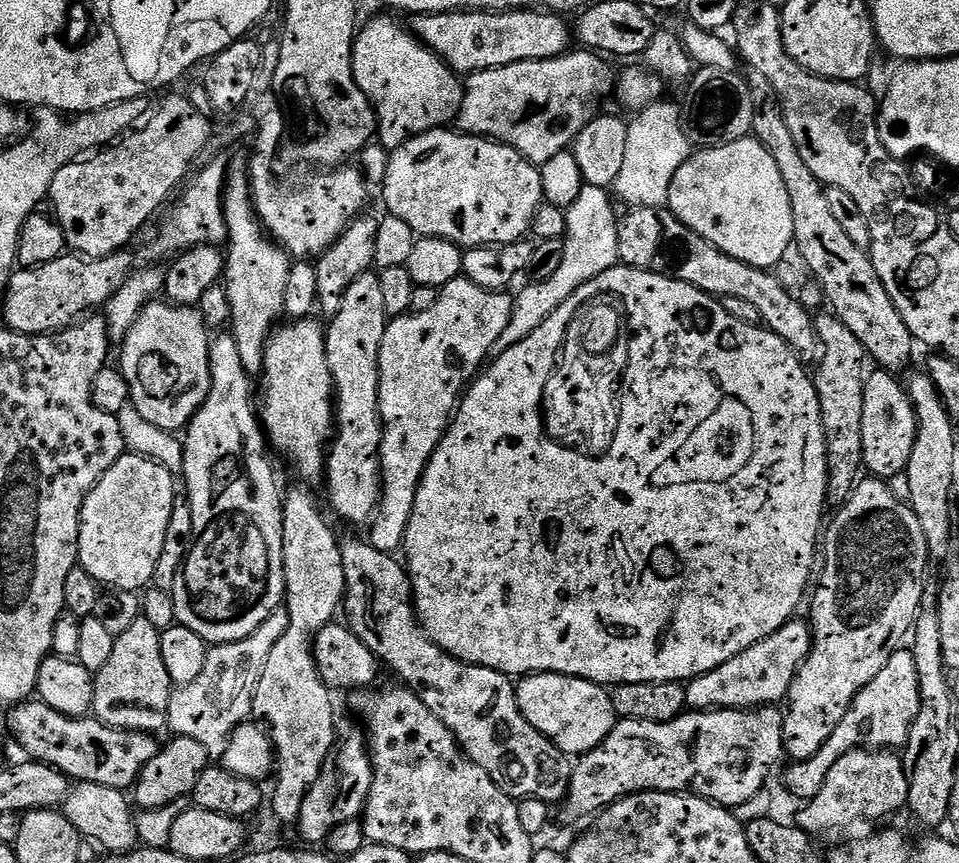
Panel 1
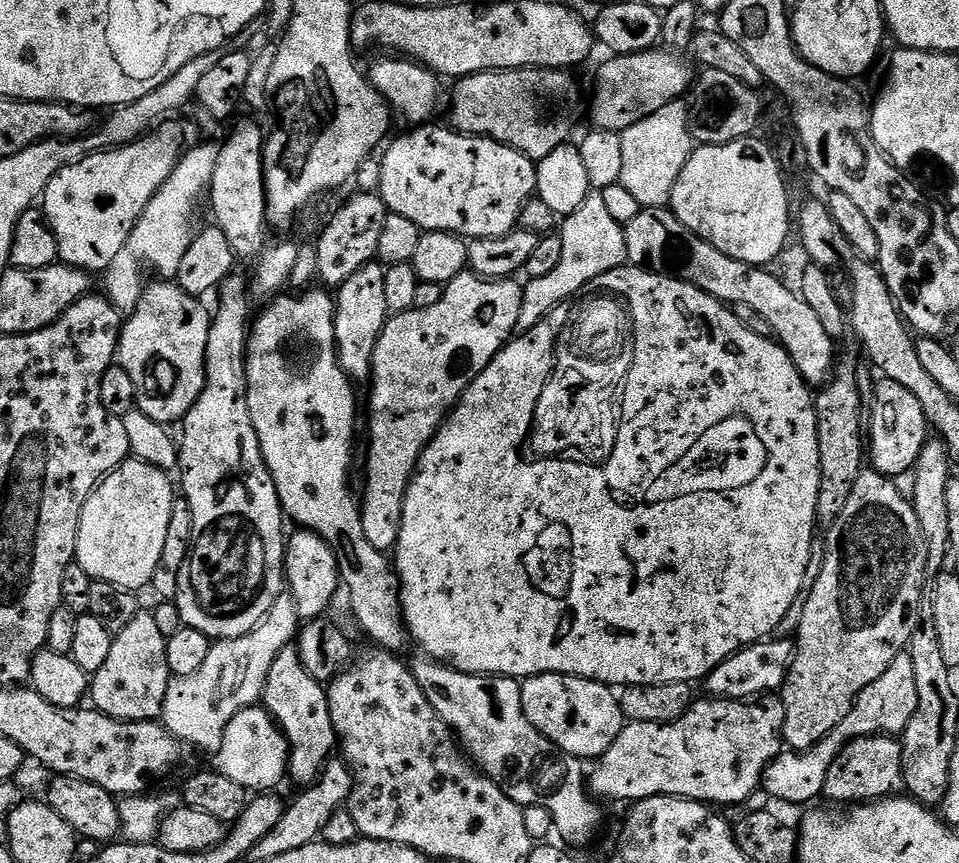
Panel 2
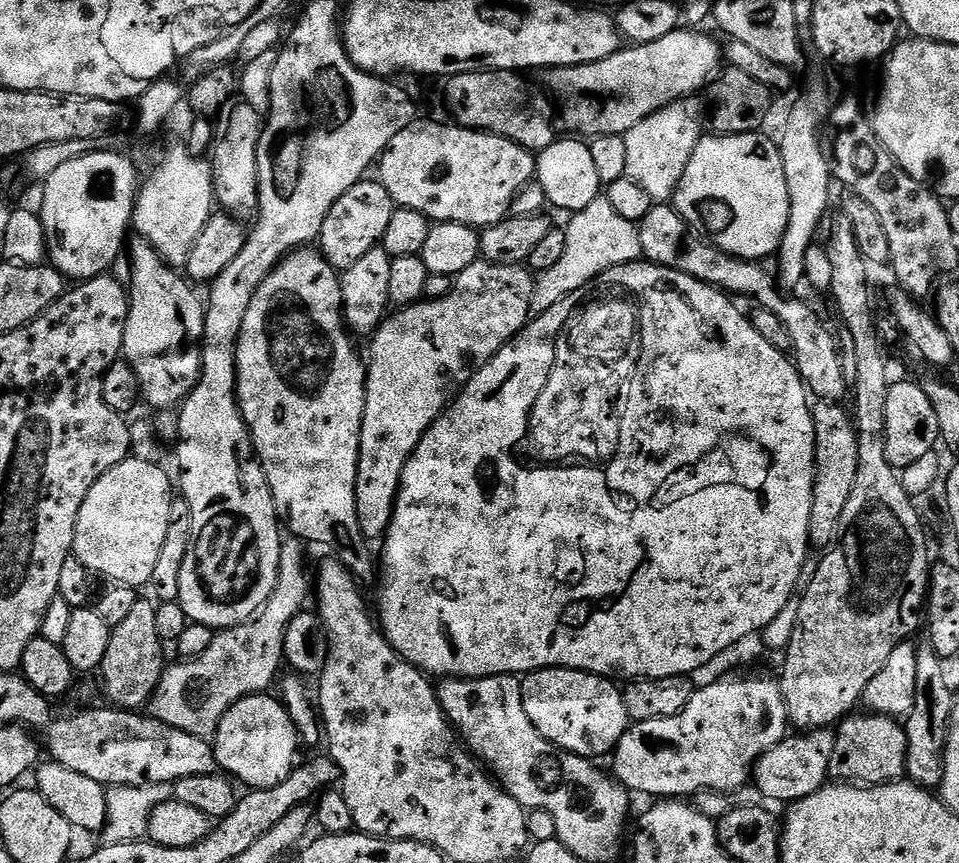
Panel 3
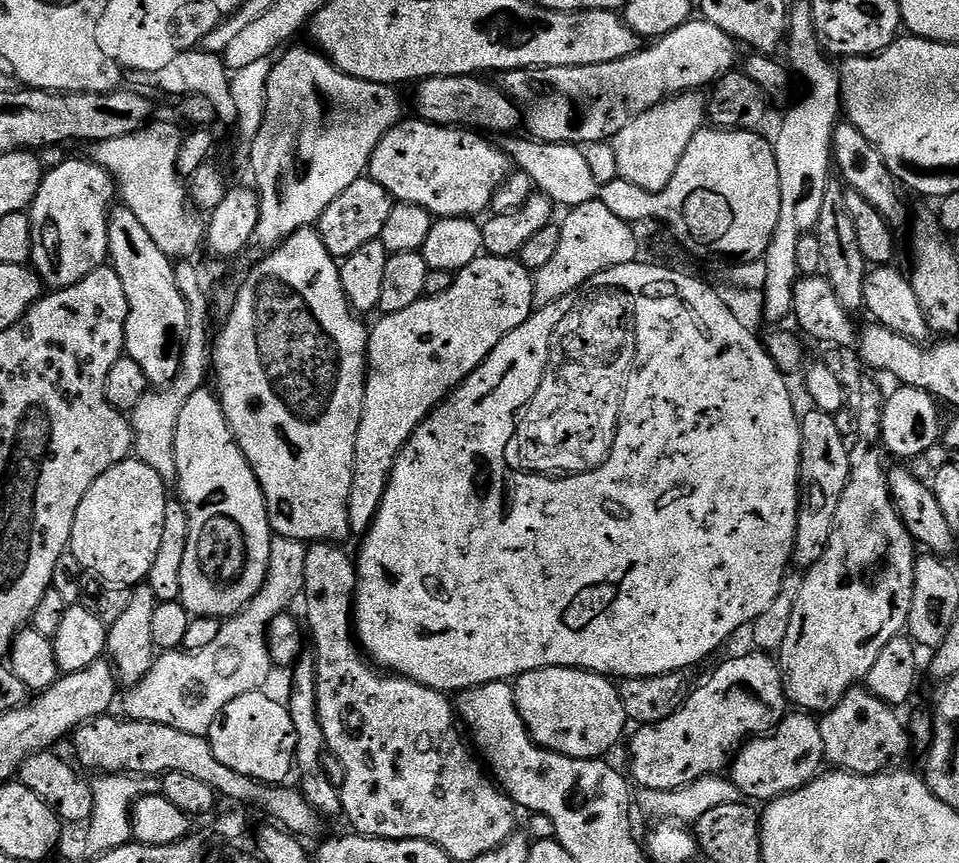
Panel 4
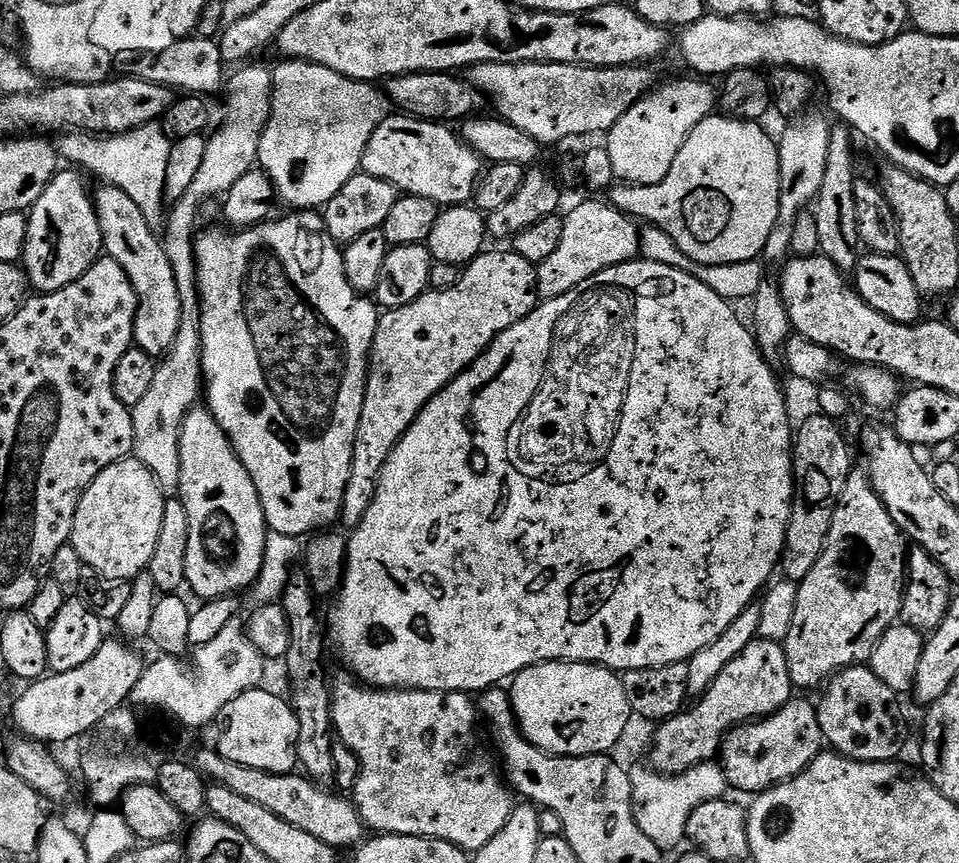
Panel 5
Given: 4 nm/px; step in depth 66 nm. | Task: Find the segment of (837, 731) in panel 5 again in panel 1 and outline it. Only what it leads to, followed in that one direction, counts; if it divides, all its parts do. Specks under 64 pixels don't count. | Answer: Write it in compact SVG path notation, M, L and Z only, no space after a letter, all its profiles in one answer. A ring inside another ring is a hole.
M856 748L853 752L842 754L834 766L830 766L830 774L826 774L822 790L812 800L807 801L807 808L798 819L799 827L809 836L819 838L828 832L828 828L856 828L859 824L876 824L887 816L892 816L905 803L904 766L901 757L892 750L869 750Z

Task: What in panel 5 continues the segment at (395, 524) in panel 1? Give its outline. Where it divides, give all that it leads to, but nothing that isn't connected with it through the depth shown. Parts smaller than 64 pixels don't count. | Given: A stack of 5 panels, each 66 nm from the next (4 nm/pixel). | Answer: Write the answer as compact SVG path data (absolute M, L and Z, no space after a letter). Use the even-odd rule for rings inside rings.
M485 250L475 256L461 271L460 281L446 290L429 290L412 304L385 311L372 343L368 385L364 391L364 405L356 431L352 451L350 480L340 510L340 520L348 530L358 527L374 494L386 458L402 438L402 434L415 422L421 410L448 385L455 376L465 372L487 350L498 334L514 326L536 309L538 303L538 268L517 252L491 252Z

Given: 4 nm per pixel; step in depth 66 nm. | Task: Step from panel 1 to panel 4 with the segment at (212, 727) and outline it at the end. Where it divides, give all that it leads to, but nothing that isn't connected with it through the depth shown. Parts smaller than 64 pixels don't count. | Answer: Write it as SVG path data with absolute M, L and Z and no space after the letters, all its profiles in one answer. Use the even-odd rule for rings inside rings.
M276 536L270 546L270 566L266 574L266 582L254 599L235 616L229 616L218 630L218 636L206 646L195 650L161 651L152 662L152 669L142 678L142 682L134 688L127 689L128 697L124 700L123 715L129 720L145 720L147 724L174 726L174 730L182 730L186 734L207 737L211 724L218 718L223 708L234 698L248 691L260 690L274 671L271 652L268 649L269 624L280 613L289 611L288 603L297 599L304 587L304 571L306 570L305 541Z

